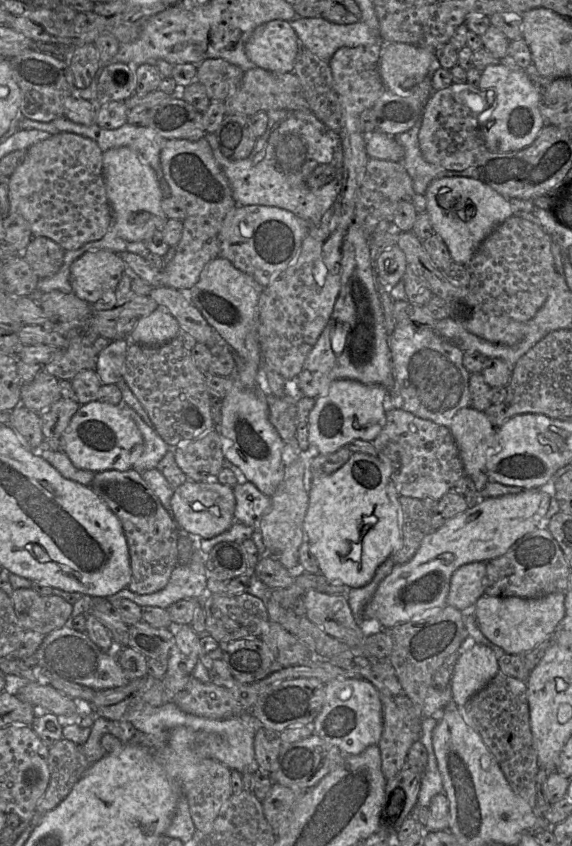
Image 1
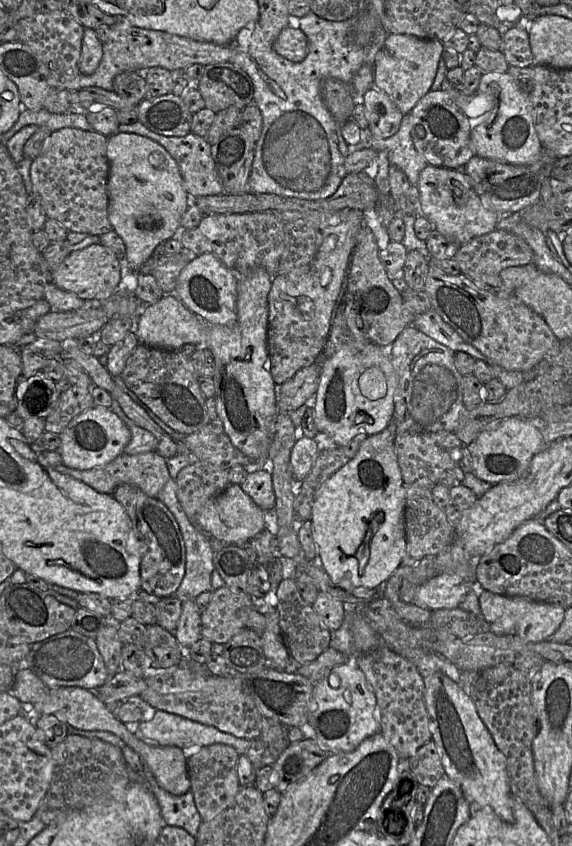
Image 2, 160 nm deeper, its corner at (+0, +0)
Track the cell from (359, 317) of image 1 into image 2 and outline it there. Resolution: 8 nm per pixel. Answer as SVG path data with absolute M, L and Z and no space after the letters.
M313 363L300 369L291 379L277 385L278 413L290 413L301 407L316 393L321 365Z

